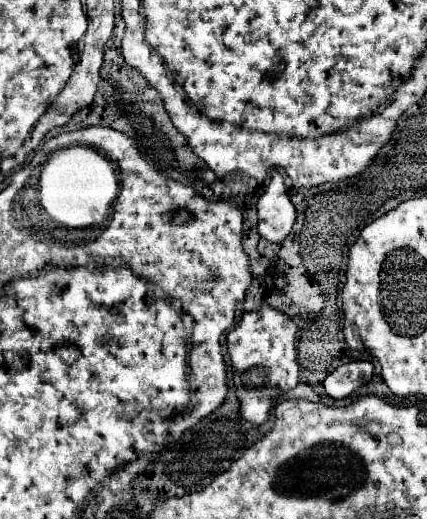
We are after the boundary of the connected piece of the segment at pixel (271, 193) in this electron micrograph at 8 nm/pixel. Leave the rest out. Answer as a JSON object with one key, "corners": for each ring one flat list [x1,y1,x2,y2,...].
{"corners":[[273,171,269,187,259,199,257,211,259,211,257,231,263,239,271,243,281,243,291,233,291,227,295,225,295,207,289,199,283,177,277,171]]}

